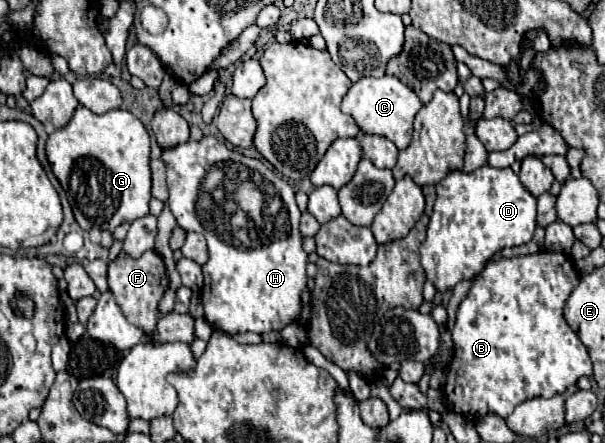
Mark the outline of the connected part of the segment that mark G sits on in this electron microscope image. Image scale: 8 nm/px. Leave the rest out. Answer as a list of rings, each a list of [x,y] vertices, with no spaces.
[[[79,105],[63,129],[57,129],[47,139],[47,159],[55,177],[61,181],[67,199],[73,207],[75,219],[81,229],[101,227],[113,231],[123,221],[133,221],[149,213],[151,199],[150,138],[143,123],[129,111],[115,109],[105,115],[95,115],[87,107]]]

